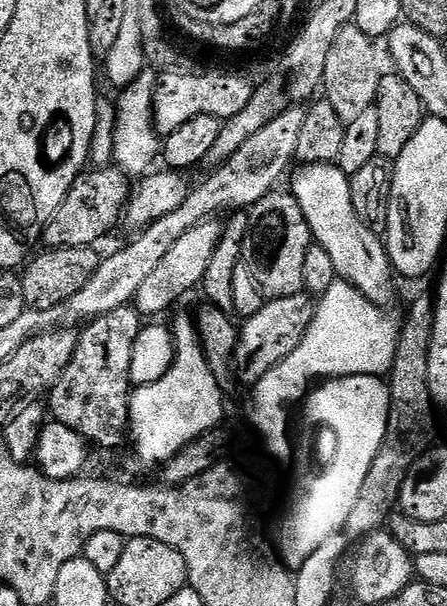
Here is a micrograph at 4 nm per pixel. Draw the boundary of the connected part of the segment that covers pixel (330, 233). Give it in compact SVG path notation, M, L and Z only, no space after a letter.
M310 163L293 179L291 193L307 217L316 246L327 249L331 261L335 261L338 276L363 292L372 303L389 305L393 299L395 272L389 262L382 236L371 230L355 213L351 205L350 176L345 175L333 163Z

